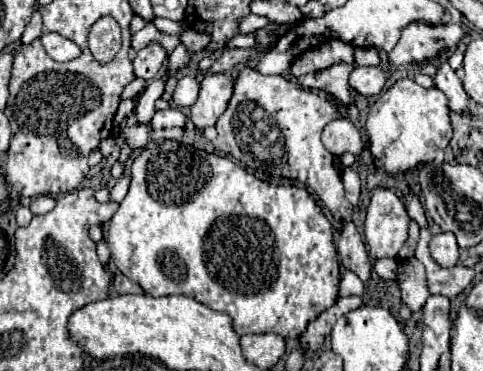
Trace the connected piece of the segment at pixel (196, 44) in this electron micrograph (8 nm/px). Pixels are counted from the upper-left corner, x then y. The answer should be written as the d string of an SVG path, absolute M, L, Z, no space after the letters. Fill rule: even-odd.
M186 30L186 32L180 36L180 42L182 42L188 50L192 50L192 52L200 52L202 48L208 46L210 38L208 38L208 34L200 34L200 32L196 32L196 30Z

